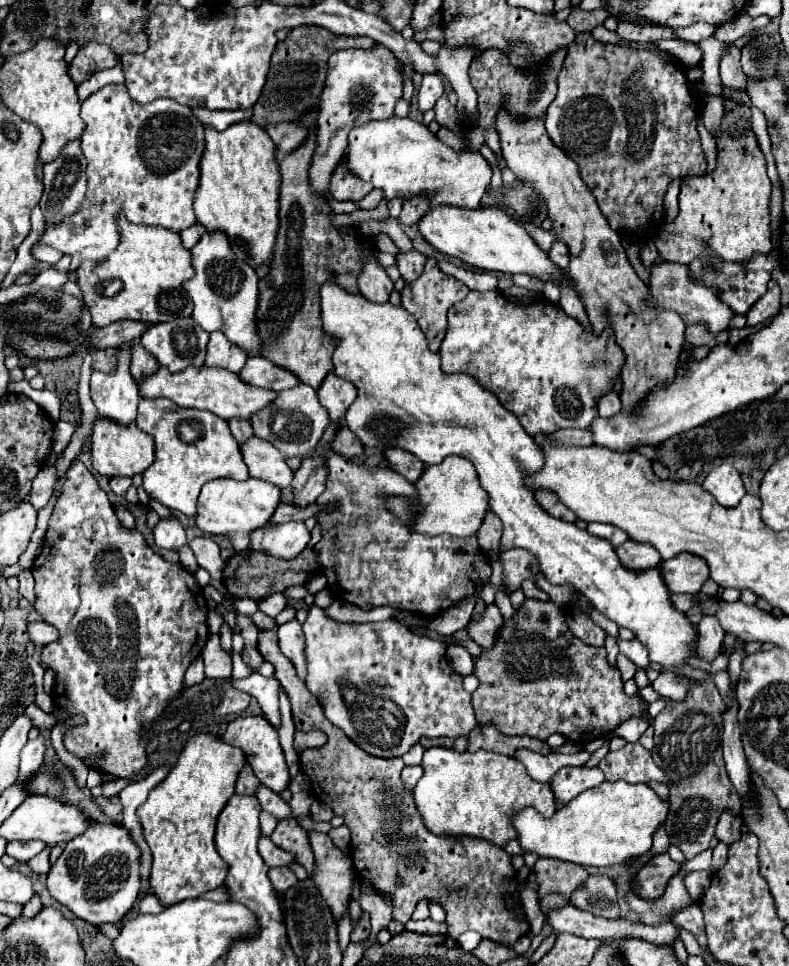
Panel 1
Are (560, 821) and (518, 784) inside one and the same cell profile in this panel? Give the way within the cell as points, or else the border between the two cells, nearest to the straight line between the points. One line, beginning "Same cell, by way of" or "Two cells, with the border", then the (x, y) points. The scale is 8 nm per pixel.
Two cells, with the border (516, 840), (517, 833), (516, 830), (513, 830), (510, 822), (511, 814), (530, 806), (539, 811), (544, 817), (549, 817), (557, 809)

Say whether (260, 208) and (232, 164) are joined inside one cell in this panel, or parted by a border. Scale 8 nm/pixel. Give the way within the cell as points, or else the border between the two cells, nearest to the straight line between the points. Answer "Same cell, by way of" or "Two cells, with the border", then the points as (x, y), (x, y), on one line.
Same cell, by way of (249, 187)

